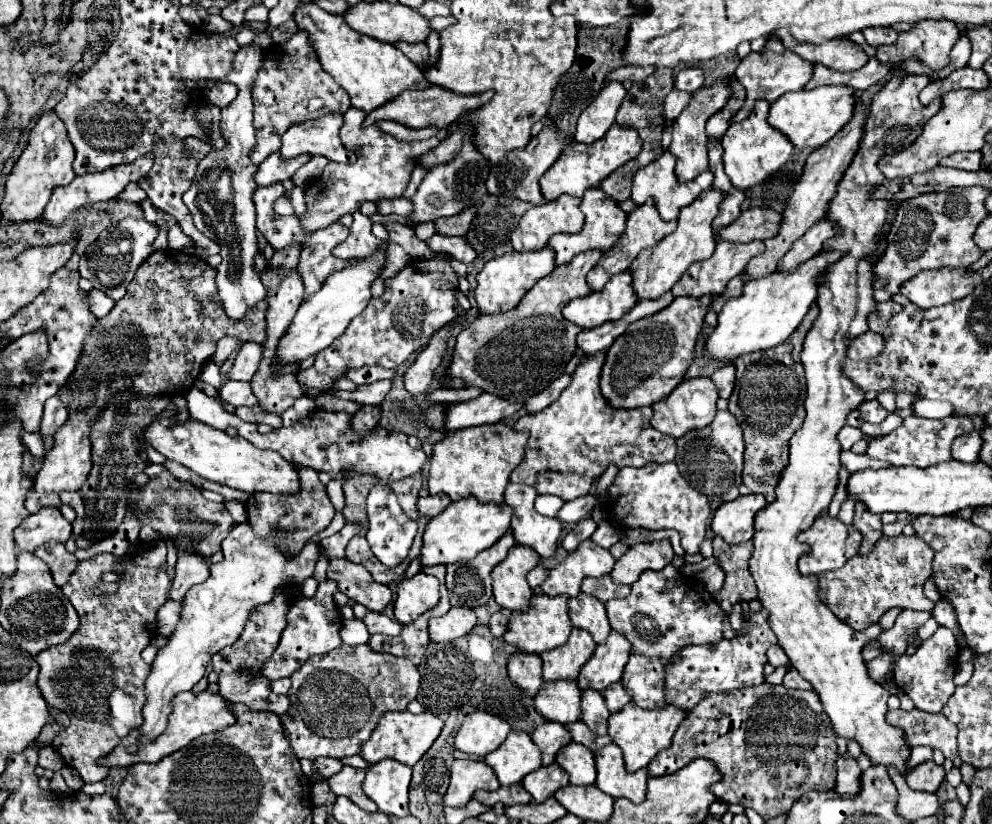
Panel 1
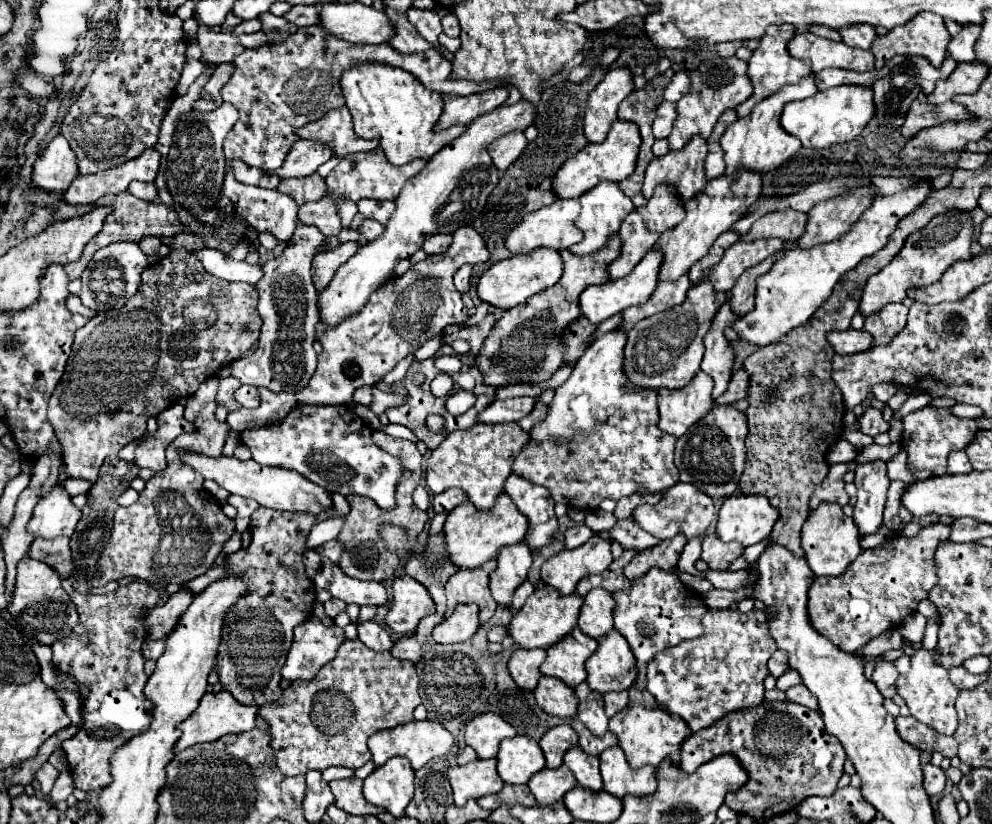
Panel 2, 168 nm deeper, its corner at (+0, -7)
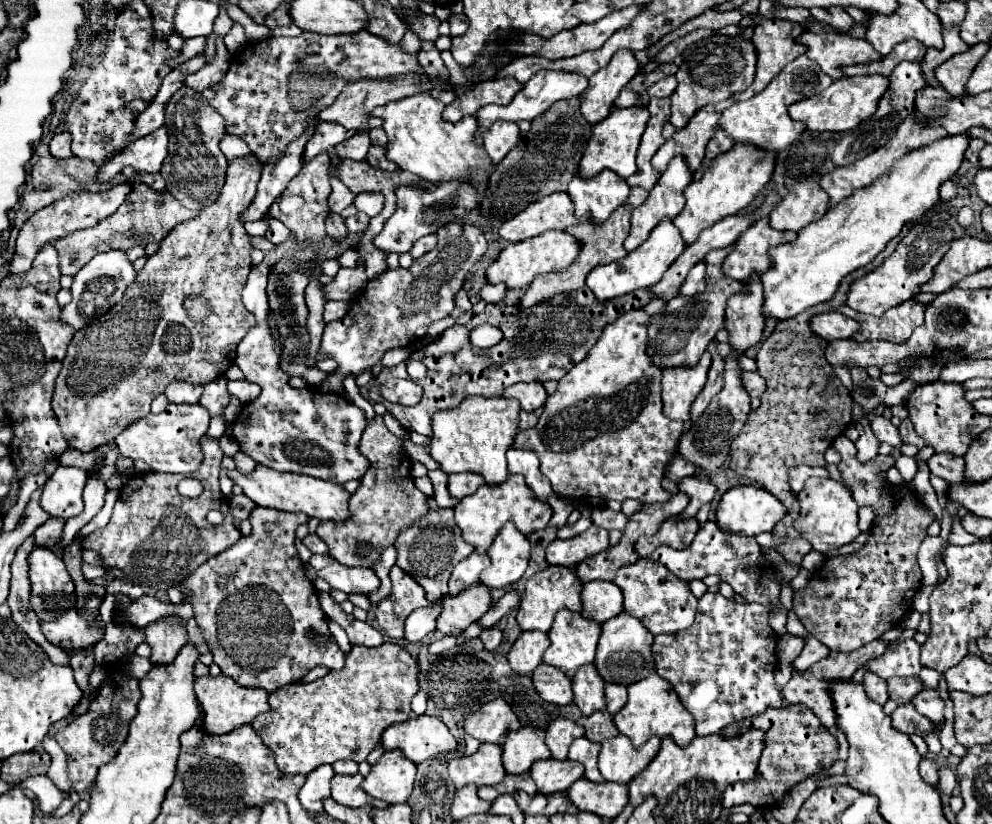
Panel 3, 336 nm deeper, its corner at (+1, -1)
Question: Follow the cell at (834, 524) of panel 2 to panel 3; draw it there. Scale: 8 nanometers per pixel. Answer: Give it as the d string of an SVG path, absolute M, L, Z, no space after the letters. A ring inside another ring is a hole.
M810 477L802 489L802 493L796 495L800 503L800 515L794 521L794 529L802 533L804 539L812 543L814 551L828 553L832 549L838 549L842 545L852 543L858 535L858 505L852 499L852 493L848 487L834 479L820 479L820 477Z

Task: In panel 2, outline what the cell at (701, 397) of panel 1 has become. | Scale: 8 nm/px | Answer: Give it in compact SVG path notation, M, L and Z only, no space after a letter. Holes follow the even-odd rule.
M699 371L691 383L679 391L659 391L659 429L675 437L683 435L693 423L703 419L715 405L711 399L711 377Z

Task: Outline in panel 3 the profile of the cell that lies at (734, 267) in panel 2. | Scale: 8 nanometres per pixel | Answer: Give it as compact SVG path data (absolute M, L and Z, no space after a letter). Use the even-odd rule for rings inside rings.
M768 217L758 219L754 225L750 225L750 229L746 229L746 233L742 233L742 237L738 237L730 255L724 259L724 275L738 281L746 281L750 273L762 275L770 267L772 237L774 245L780 245L794 239L796 233L772 229Z

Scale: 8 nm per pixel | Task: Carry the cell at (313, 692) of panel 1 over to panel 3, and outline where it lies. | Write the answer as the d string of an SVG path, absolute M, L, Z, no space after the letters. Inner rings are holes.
M388 641L374 649L352 645L350 655L346 655L346 665L340 671L330 671L326 677L312 683L288 685L270 693L270 711L258 715L252 721L252 727L258 731L258 737L264 741L264 745L274 751L278 769L286 775L308 775L316 767L326 763L332 765L338 759L352 759L360 763L380 743L384 729L412 717L410 699L420 689L416 669L416 659L396 643Z

